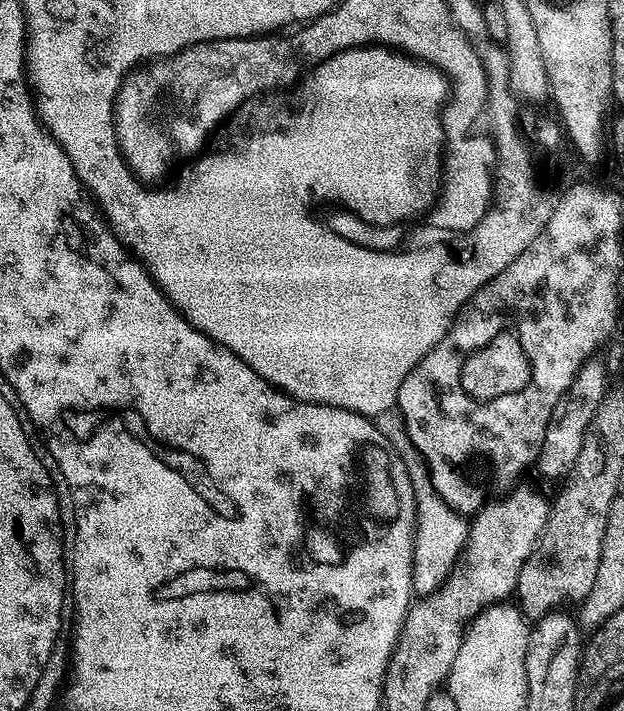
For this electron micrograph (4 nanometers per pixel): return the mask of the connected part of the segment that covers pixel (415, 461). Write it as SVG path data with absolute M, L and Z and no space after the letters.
M399 411L384 412L375 417L376 431L397 448L404 452L404 468L408 471L407 483L412 486L416 499L416 542L412 559L412 587L417 593L431 594L452 575L461 559L464 546L468 542L469 521L455 512L448 503L434 490L432 480L428 477L428 468L424 460L412 447L408 431Z

